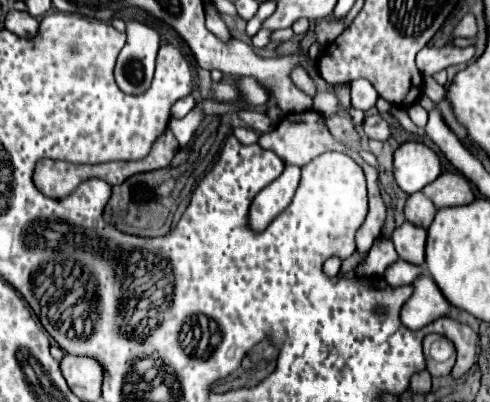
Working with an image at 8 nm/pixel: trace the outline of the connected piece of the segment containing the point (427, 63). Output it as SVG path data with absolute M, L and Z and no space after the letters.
M426 46L424 50L418 52L416 64L424 76L432 76L434 72L440 72L452 64L464 64L474 56L474 46L468 48L456 48L456 46Z

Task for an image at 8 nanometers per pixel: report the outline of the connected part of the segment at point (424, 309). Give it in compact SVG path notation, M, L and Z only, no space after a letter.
M422 275L414 283L411 298L401 309L400 318L406 328L418 330L440 316L446 316L452 308L448 300L442 296L434 280L428 275Z

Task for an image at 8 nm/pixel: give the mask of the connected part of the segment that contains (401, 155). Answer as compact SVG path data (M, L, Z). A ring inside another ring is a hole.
M406 142L394 152L394 182L406 194L422 190L440 176L438 154L422 142Z

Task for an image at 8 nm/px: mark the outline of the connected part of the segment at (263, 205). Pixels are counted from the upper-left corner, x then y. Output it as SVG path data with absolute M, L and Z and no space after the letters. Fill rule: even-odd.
M286 166L286 170L276 178L272 184L268 184L252 202L250 208L250 226L256 232L262 232L270 220L274 220L290 202L300 182L300 168L298 166Z

